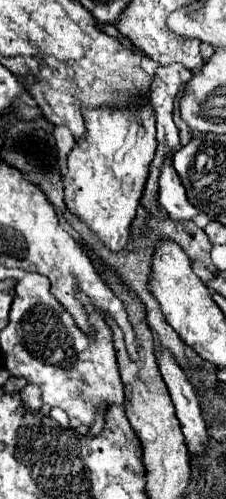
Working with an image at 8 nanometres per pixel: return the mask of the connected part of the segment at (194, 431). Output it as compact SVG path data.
M162 349L162 359L158 361L158 365L176 407L176 417L180 421L188 451L202 455L206 443L206 421L202 419L196 391L186 379L184 371L178 367L176 359L166 349Z

